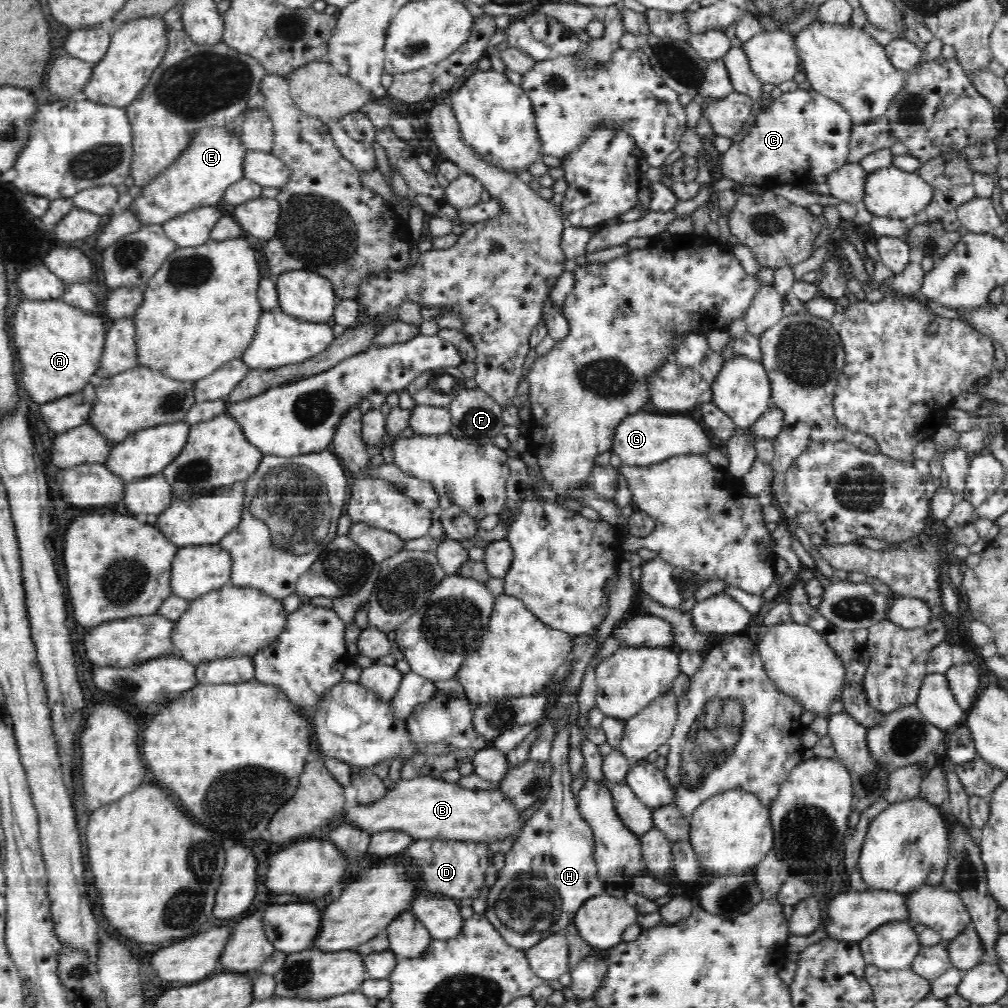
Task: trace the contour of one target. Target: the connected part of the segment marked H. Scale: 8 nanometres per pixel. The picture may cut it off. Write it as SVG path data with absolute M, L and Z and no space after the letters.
M567 730L560 732L550 758L554 763L554 778L550 780L551 791L546 795L545 801L527 820L522 831L522 838L514 840L509 852L504 855L504 866L497 876L497 883L489 892L488 910L485 917L496 927L512 946L520 949L532 948L542 939L560 933L581 906L590 898L605 892L597 876L594 860L594 838L592 829L579 811L577 796L571 790L572 769L568 762L568 748L570 734Z

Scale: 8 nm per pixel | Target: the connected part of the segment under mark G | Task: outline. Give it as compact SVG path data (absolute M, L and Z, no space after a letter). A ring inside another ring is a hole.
M638 413L629 416L616 429L613 452L630 466L653 467L661 462L676 457L690 455L707 458L708 452L717 446L710 437L710 432L702 428L702 424L687 414L657 415L653 413Z

